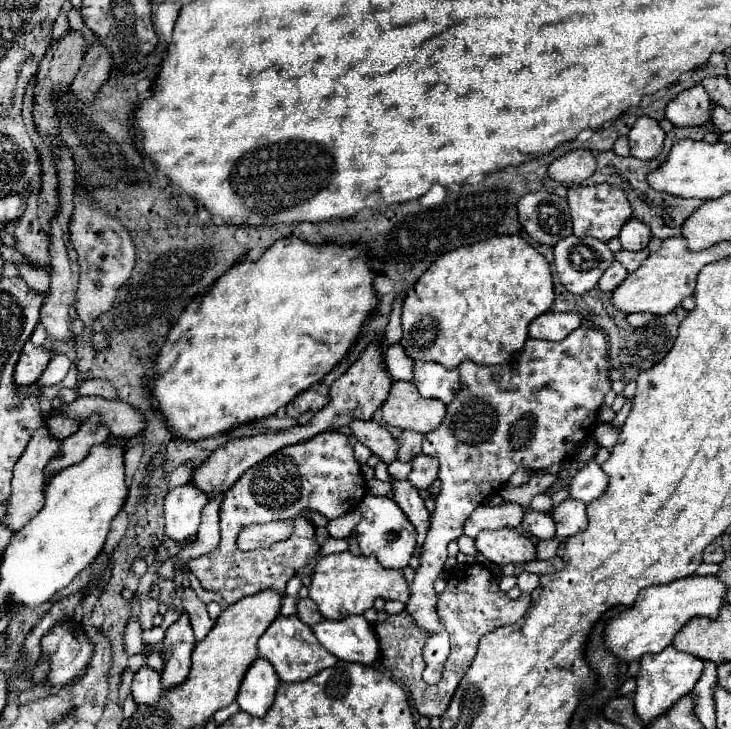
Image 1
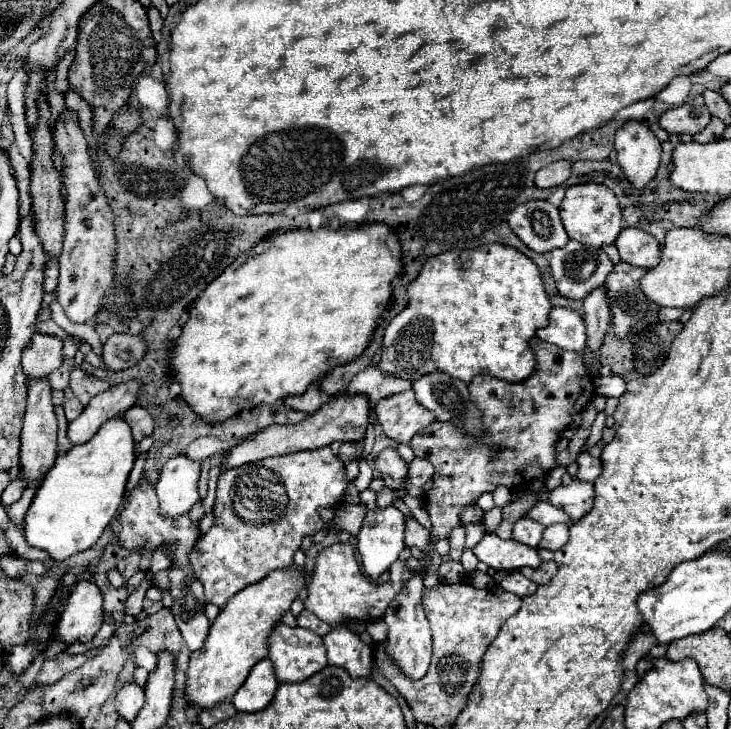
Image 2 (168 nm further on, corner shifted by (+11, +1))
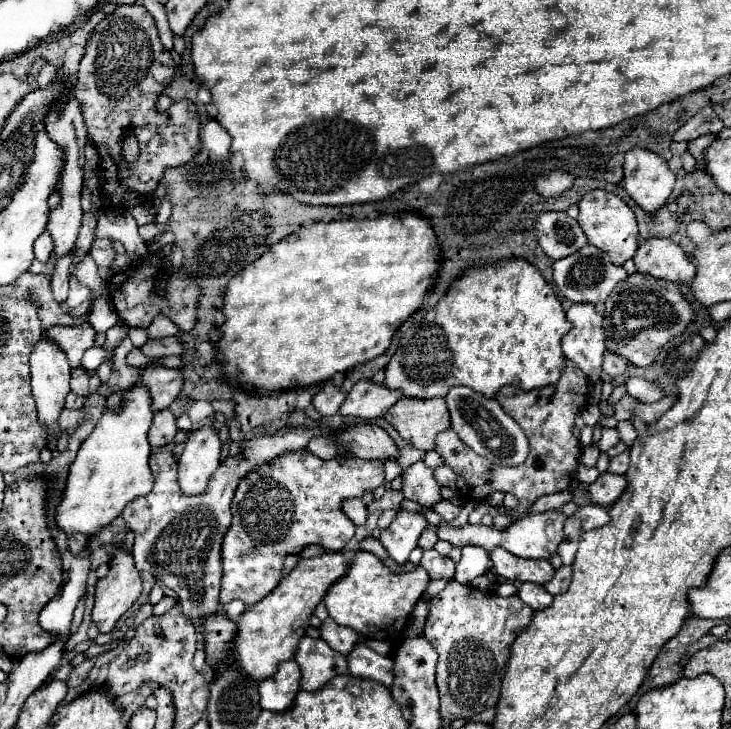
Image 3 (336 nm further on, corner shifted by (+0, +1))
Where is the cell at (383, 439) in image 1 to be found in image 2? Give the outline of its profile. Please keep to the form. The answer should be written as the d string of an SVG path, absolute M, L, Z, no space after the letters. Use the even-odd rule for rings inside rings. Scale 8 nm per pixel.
M386 448L382 450L376 458L374 458L374 468L382 474L384 484L388 488L402 488L402 480L406 478L406 470L408 464L398 456L398 452L394 448Z

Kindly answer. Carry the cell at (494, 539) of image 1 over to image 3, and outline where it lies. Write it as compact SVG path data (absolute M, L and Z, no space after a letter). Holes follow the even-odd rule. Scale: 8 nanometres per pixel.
M495 548L491 552L493 568L499 576L507 580L519 580L519 582L535 582L539 586L545 586L551 582L555 568L549 564L549 560L523 560L515 558L511 552L503 548Z

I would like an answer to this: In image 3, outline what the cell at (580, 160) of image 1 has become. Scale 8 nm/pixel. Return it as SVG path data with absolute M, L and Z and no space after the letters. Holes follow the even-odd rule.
M551 170L547 174L539 174L539 178L535 180L535 192L545 198L557 196L557 194L565 192L567 188L571 188L573 180L575 178L563 170Z

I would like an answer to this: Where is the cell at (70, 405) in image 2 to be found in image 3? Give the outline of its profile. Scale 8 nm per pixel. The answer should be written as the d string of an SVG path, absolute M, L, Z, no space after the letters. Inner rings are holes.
M75 366L71 368L71 392L81 394L81 396L89 396L89 376L87 370L83 366Z

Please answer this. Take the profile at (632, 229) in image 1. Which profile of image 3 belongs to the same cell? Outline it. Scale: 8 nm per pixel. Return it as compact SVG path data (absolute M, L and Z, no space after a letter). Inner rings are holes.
M651 238L645 240L635 254L637 272L651 274L653 278L675 282L675 284L689 284L695 276L695 266L691 264L689 256L671 240Z

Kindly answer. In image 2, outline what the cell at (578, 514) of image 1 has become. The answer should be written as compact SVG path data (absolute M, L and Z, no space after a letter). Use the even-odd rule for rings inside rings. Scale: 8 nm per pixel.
M572 480L568 486L558 486L556 490L552 490L548 502L552 502L552 506L560 506L568 514L568 518L576 522L594 504L594 484Z

